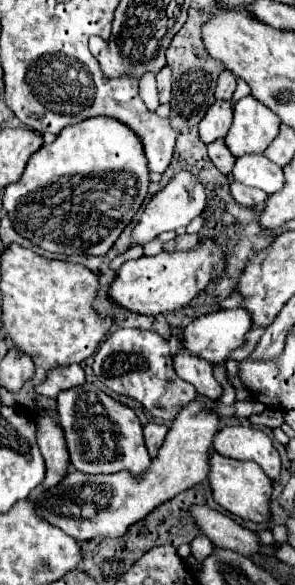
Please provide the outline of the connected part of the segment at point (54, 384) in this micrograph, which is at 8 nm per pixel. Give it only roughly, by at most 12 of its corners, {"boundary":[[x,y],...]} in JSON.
{"boundary":[[79,364],[51,370],[35,394],[55,400],[59,392],[85,384]]}

